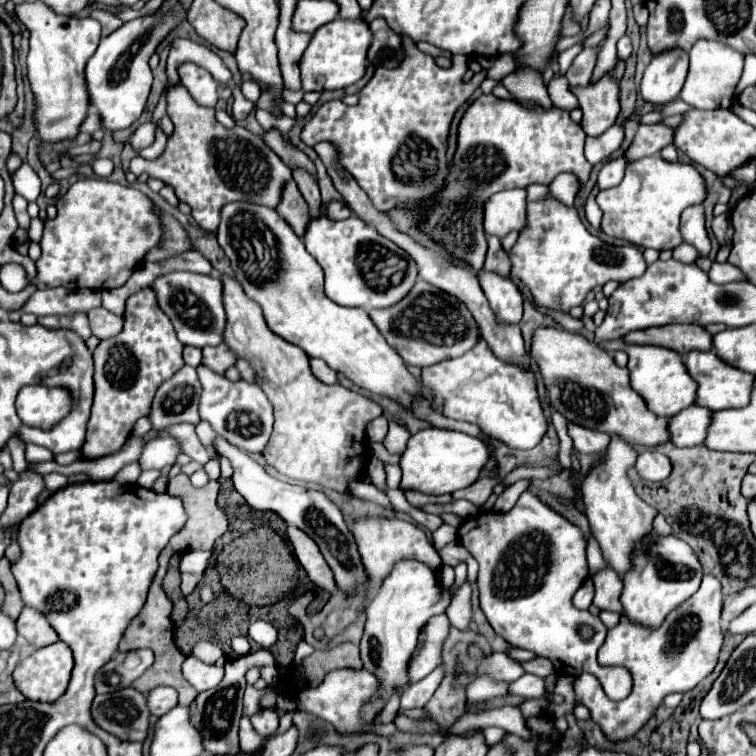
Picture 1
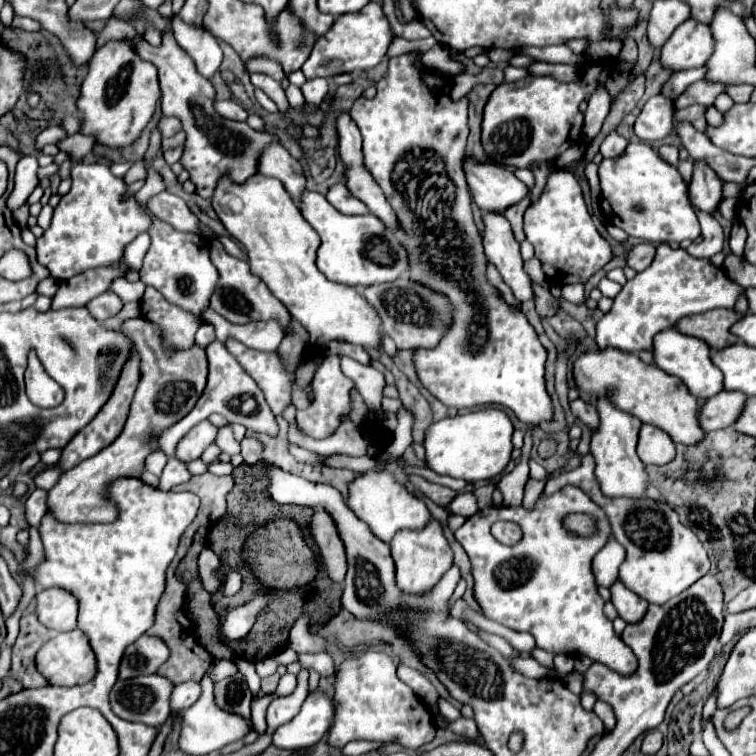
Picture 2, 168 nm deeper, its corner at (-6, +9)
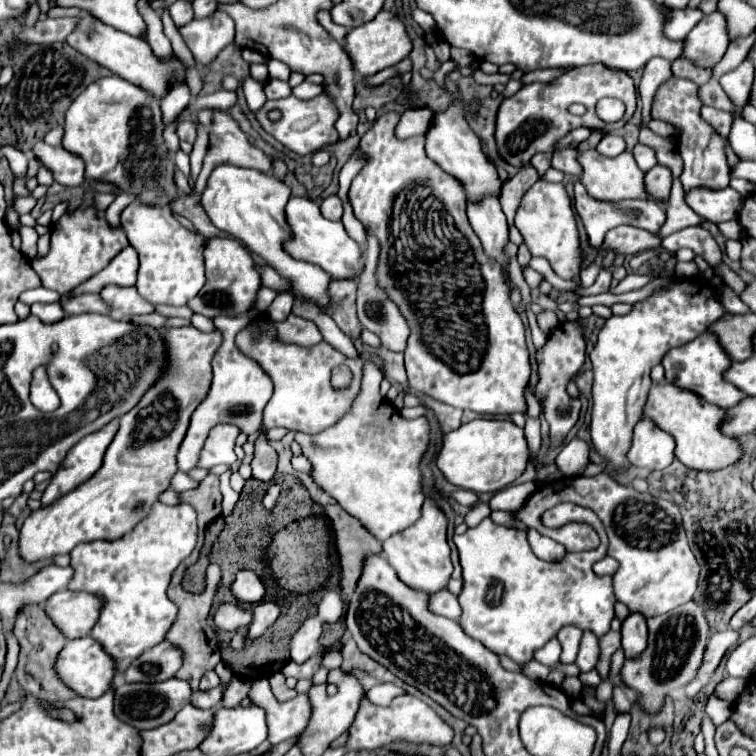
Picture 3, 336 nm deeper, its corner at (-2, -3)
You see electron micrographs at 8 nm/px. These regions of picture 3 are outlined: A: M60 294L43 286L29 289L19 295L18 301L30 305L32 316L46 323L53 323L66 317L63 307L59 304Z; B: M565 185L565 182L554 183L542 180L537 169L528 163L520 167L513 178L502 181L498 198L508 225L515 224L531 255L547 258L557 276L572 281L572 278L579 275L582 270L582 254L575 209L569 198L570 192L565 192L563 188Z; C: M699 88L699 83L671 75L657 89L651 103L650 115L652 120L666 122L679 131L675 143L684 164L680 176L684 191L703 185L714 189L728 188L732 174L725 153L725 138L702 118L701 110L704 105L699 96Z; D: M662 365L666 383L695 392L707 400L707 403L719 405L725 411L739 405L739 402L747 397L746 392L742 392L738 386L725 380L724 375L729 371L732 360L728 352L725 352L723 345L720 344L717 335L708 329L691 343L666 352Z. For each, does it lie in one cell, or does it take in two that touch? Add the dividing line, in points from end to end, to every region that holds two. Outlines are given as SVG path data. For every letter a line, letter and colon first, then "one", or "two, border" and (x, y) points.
A: two, border (58, 302), (55, 300), (51, 302), (36, 302), (30, 305)
B: two, border (541, 178), (523, 194), (516, 208), (513, 218), (514, 223)
C: one
D: one

